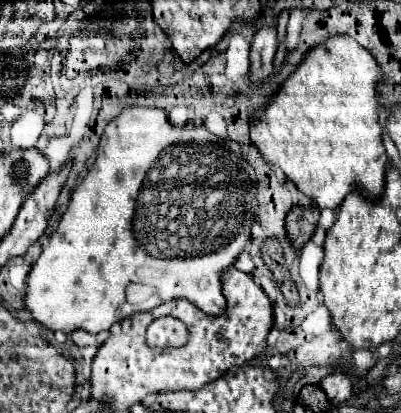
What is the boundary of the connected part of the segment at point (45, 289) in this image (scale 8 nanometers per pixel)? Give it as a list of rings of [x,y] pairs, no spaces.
[[[127,105],[119,117],[115,117],[103,131],[97,159],[93,167],[87,171],[79,187],[71,195],[71,203],[61,217],[55,233],[49,237],[49,245],[43,249],[39,259],[35,261],[29,279],[27,279],[27,299],[25,305],[33,313],[33,319],[41,325],[57,331],[63,329],[65,333],[75,329],[85,329],[89,333],[99,333],[103,329],[109,329],[113,323],[123,321],[125,317],[133,313],[145,313],[149,309],[155,309],[157,305],[171,301],[171,299],[189,299],[193,305],[197,305],[203,313],[209,315],[221,315],[227,309],[227,301],[221,289],[221,277],[223,271],[229,269],[245,245],[251,239],[251,225],[257,217],[255,213],[255,189],[249,181],[249,175],[241,165],[237,165],[237,157],[229,157],[229,147],[217,139],[205,125],[193,125],[187,123],[183,127],[177,127],[169,121],[167,113],[157,107],[143,107],[143,105]]]

